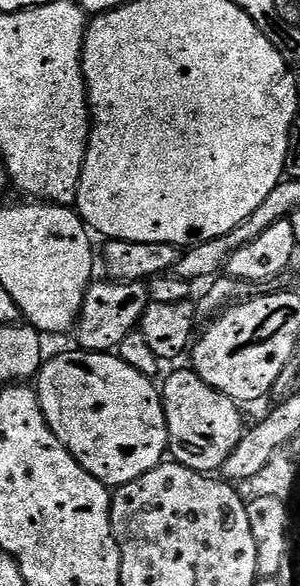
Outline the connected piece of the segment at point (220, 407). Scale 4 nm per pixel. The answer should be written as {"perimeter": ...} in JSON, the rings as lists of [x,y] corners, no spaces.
{"perimeter":[[[184,366],[161,384],[165,422],[169,430],[170,455],[174,463],[184,464],[198,472],[215,474],[225,458],[233,454],[245,431],[240,405],[225,394],[213,390],[190,367]]]}

